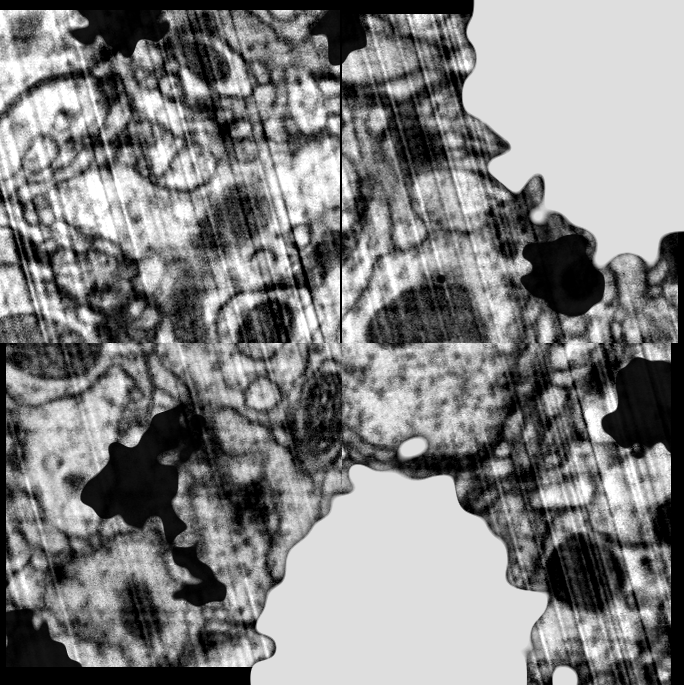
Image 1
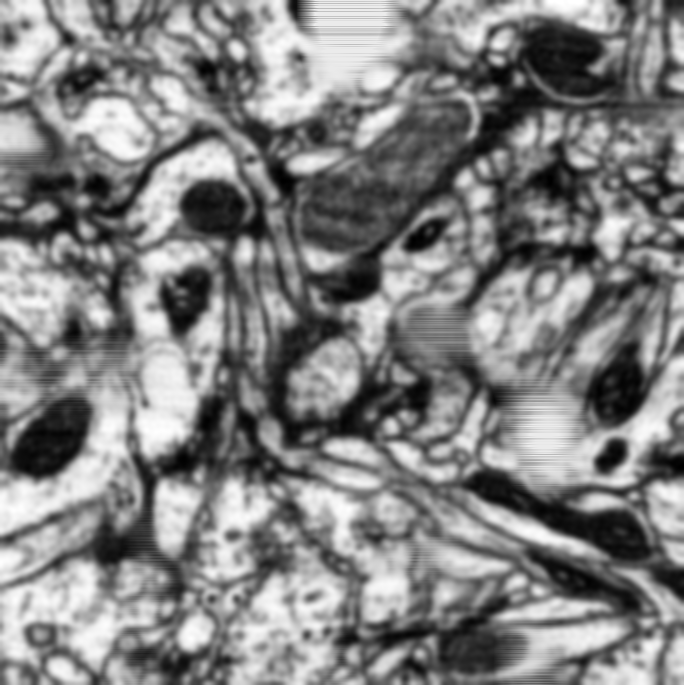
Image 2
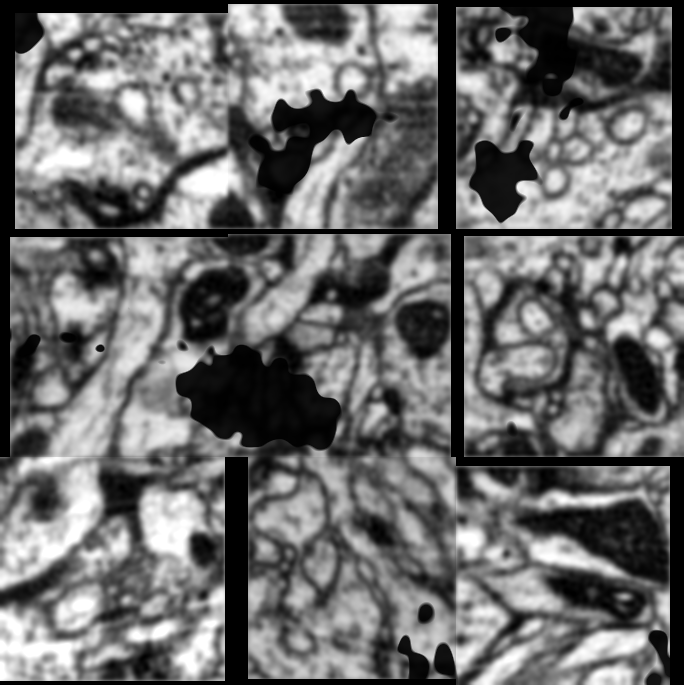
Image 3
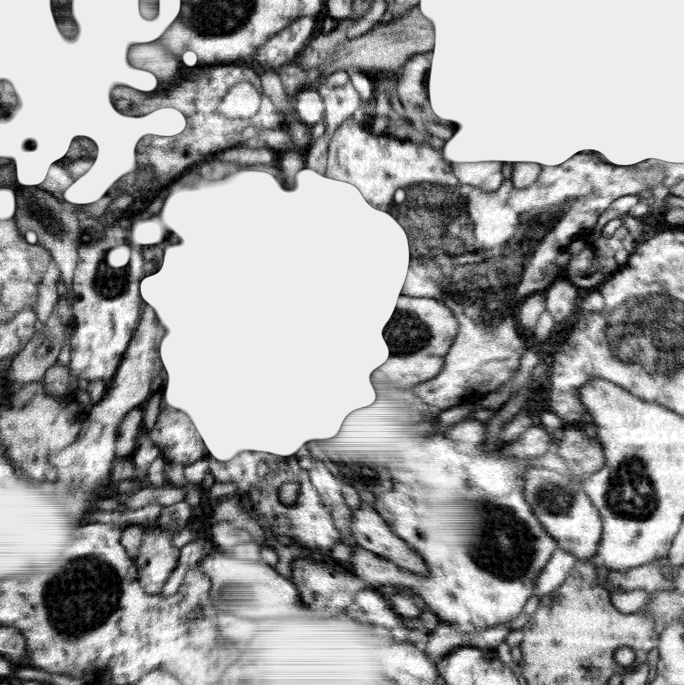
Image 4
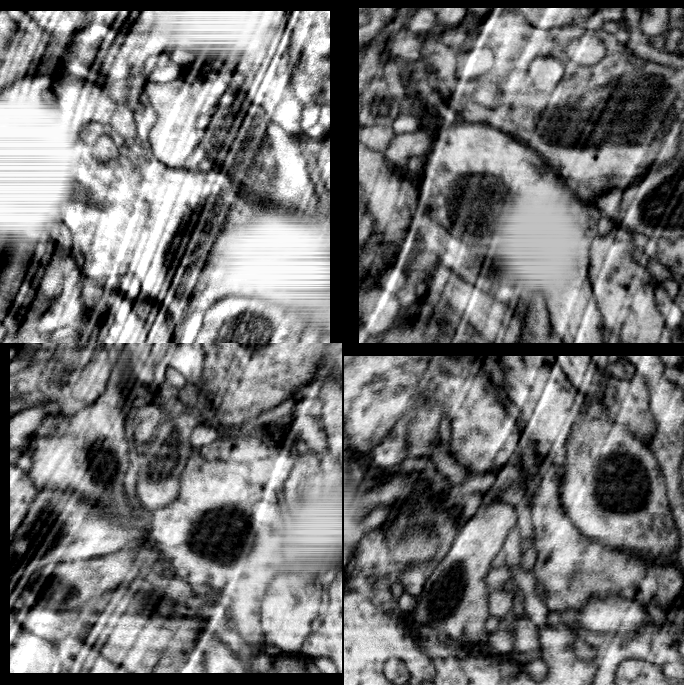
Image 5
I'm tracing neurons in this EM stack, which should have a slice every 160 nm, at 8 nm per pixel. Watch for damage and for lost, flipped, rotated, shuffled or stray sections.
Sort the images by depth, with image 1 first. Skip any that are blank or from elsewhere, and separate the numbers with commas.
1, 4, 5, 3, 2

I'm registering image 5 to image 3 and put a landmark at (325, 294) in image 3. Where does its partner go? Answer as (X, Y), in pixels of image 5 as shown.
(391, 281)

